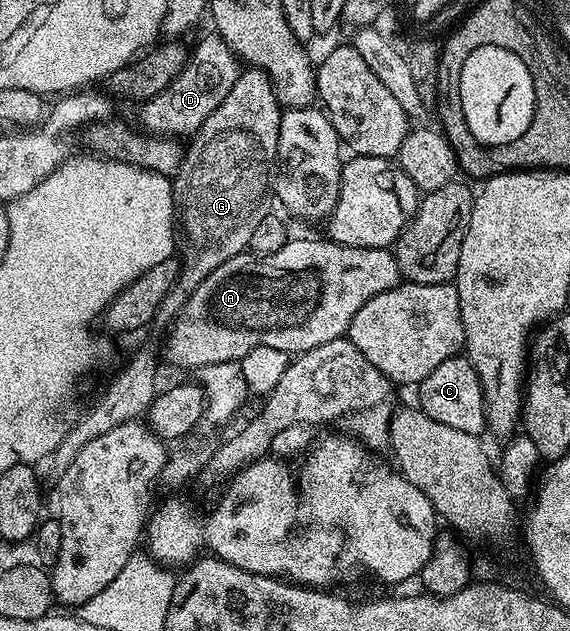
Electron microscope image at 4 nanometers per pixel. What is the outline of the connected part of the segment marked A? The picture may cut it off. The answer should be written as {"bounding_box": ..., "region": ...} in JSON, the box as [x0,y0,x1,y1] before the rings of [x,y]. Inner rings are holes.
{"bounding_box":[163,239,401,371],"region":[[[290,239],[282,251],[274,251],[274,255],[257,257],[245,251],[222,263],[222,267],[206,275],[204,282],[188,296],[188,302],[175,314],[166,333],[168,346],[163,346],[163,360],[180,369],[198,371],[214,363],[239,362],[254,347],[265,345],[295,355],[322,347],[322,343],[330,343],[330,339],[345,336],[352,317],[358,315],[362,306],[370,303],[374,295],[382,295],[382,291],[390,291],[401,284],[400,268],[391,248],[350,247],[331,239],[323,240]]]}

